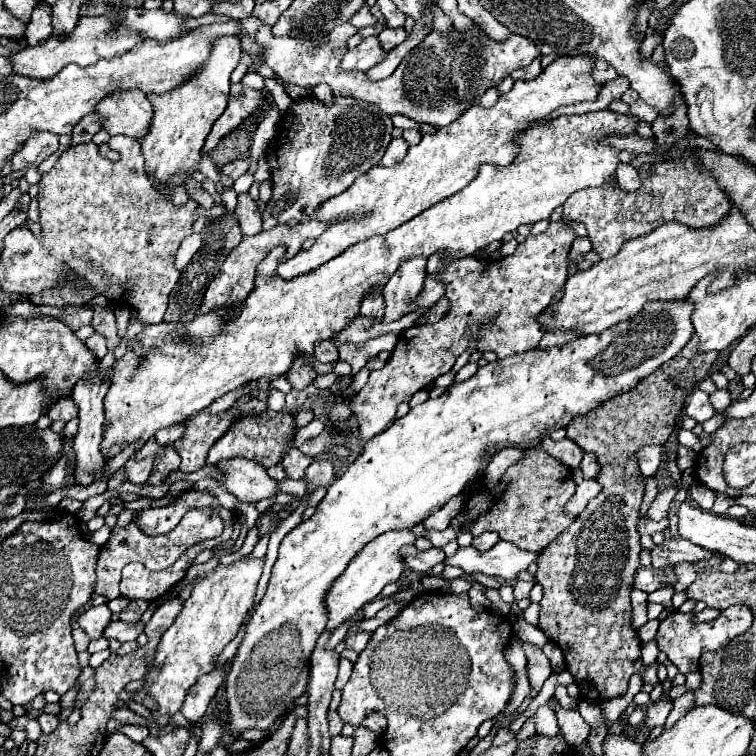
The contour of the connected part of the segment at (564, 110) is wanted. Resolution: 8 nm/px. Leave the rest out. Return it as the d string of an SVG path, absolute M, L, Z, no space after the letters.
M616 77L614 81L610 81L610 83L604 83L604 91L600 93L600 97L598 97L598 101L594 101L594 103L578 103L578 105L570 105L570 107L560 107L558 111L554 111L548 119L544 119L544 121L540 121L540 123L546 123L546 121L550 121L550 119L554 119L554 117L560 117L560 115L574 115L574 113L588 113L588 111L598 111L598 109L608 109L610 107L610 103L614 103L614 101L620 101L620 97L622 97L622 93L628 89L630 85L628 85L628 81L626 81L626 77Z

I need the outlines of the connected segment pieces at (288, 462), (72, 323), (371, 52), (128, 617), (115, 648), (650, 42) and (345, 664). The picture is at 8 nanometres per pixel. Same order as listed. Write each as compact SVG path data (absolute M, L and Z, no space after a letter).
M296 447L290 449L284 459L282 459L282 467L286 471L286 477L292 477L292 479L304 479L304 469L312 463L314 459L312 457L306 457L302 455Z
M64 305L64 307L56 307L56 311L58 311L58 319L64 321L74 331L80 329L82 325L90 325L90 321L92 321L92 309L84 307L84 305Z
M366 37L358 47L348 49L346 55L340 61L340 67L344 71L368 71L376 63L384 59L384 51L380 49L380 43L376 37Z
M130 601L130 603L128 603L128 607L126 607L118 617L120 617L122 621L126 621L126 623L140 621L142 613L146 611L146 607L148 607L148 603L146 603L146 601Z
M136 640L120 643L120 641L110 641L110 651L112 653L116 653L116 655L126 655L126 653L131 653L132 651L135 651L138 648L138 643Z
M652 35L652 37L645 37L641 43L641 53L645 58L650 58L653 54L654 47L662 41L662 35Z
M340 659L340 669L338 669L338 679L334 683L336 689L342 689L344 683L350 679L350 673L352 673L352 663L348 659Z

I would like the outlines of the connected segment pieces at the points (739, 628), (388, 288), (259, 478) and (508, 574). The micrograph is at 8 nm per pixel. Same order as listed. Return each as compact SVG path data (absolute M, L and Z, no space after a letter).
M732 605L730 609L722 611L718 615L718 619L710 621L710 623L692 623L692 615L680 615L678 611L674 611L672 615L668 615L656 633L656 641L660 651L664 651L668 655L668 659L678 667L680 673L688 673L688 671L698 671L698 659L702 651L718 651L720 647L724 647L730 639L742 635L744 631L748 631L752 625L752 613L748 607L744 605Z
M414 257L412 261L404 261L400 269L388 279L384 285L384 301L386 313L384 321L396 321L408 311L412 311L412 301L424 287L426 279L426 257Z
M236 457L232 461L220 461L216 467L222 471L220 485L226 487L226 491L242 503L268 499L278 493L278 483L270 479L266 469L262 465L256 465L256 461Z
M500 541L492 549L480 553L474 547L458 549L454 557L448 557L446 563L464 569L466 573L484 573L500 577L506 581L516 581L520 571L528 571L530 563L536 563L540 553L518 549L508 541Z

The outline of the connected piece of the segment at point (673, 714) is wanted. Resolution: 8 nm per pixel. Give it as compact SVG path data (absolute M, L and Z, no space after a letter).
M687 691L673 700L673 708L665 722L665 729L672 727L680 718L682 718L691 708L694 707L695 697L693 691Z

